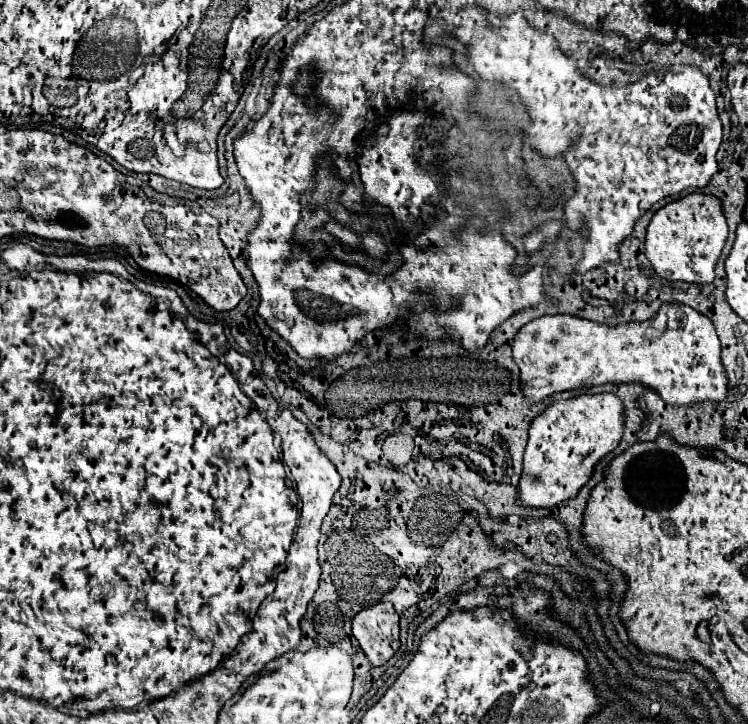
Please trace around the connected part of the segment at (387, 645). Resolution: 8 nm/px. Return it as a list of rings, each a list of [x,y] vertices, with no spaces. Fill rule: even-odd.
[[[380,602],[360,610],[352,618],[352,634],[374,668],[386,664],[400,648],[400,626],[394,606],[390,602]]]

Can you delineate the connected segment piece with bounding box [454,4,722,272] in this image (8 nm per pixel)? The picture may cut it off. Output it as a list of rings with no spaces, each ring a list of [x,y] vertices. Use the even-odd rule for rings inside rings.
[[[468,4],[462,10],[462,24],[454,28],[454,34],[470,44],[470,60],[482,78],[516,88],[528,104],[534,122],[530,128],[534,148],[546,156],[554,156],[556,152],[566,154],[566,162],[578,184],[576,194],[564,206],[568,228],[586,224],[590,230],[584,258],[576,264],[574,272],[588,272],[590,268],[600,268],[604,262],[618,262],[618,244],[632,234],[636,220],[652,204],[686,188],[704,188],[718,170],[716,152],[722,142],[722,124],[716,112],[714,92],[698,68],[684,64],[662,68],[626,88],[602,88],[574,68],[550,34],[530,28],[522,16],[512,14],[506,20],[492,20],[488,24],[486,10]]]

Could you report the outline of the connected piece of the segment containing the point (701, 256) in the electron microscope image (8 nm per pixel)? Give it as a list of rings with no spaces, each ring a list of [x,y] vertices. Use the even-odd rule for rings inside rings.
[[[692,192],[660,208],[646,234],[646,258],[654,272],[666,280],[684,280],[708,284],[714,280],[714,268],[728,238],[728,224],[720,198],[712,194]]]

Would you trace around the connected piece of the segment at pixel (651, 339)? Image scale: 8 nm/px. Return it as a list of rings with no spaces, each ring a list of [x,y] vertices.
[[[688,308],[688,322],[676,332],[656,328],[654,320],[646,322],[620,322],[616,326],[598,324],[588,318],[576,318],[568,314],[540,316],[518,330],[512,340],[512,358],[520,368],[522,396],[528,396],[534,404],[550,398],[558,392],[594,388],[602,384],[632,384],[640,382],[644,388],[656,392],[666,404],[692,406],[698,402],[724,402],[728,394],[728,376],[722,364],[722,346],[714,324],[708,316]]]

